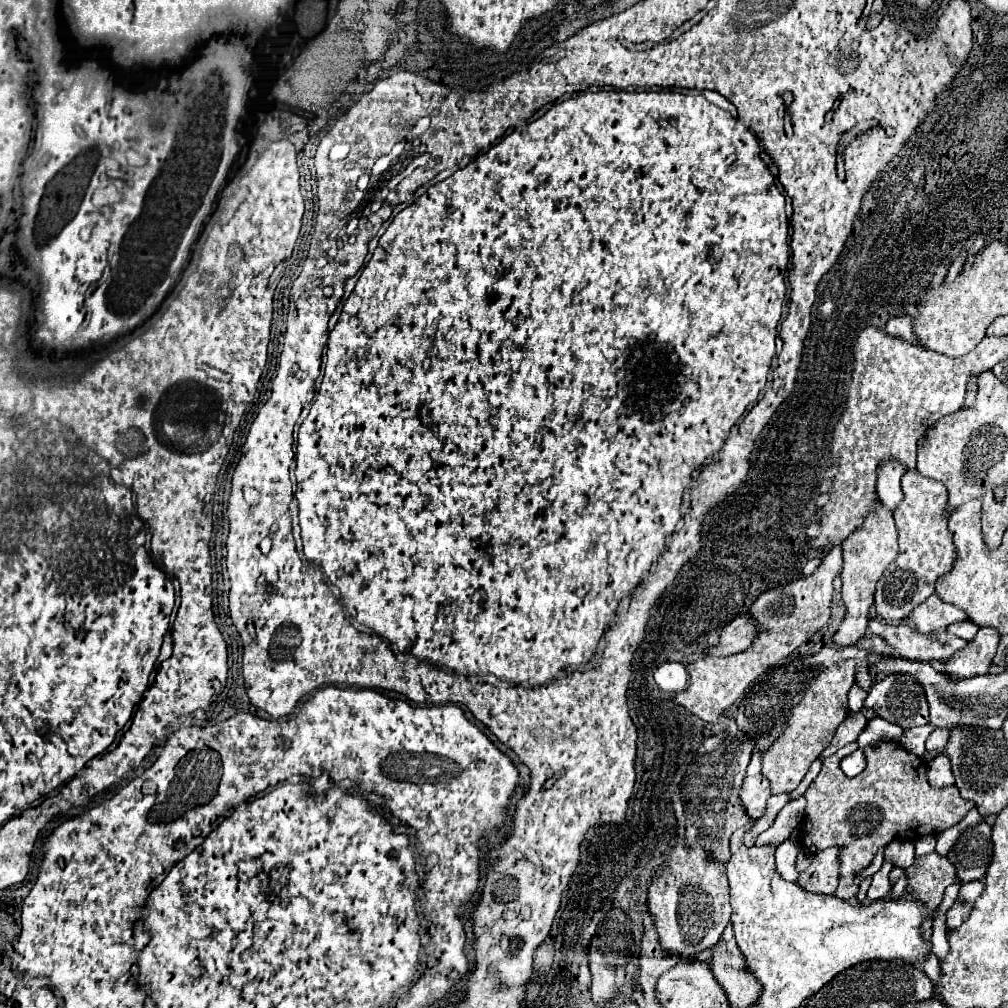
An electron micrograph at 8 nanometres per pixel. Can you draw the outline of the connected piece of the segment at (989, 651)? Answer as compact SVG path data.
M981 626L977 636L967 644L967 648L959 650L951 660L945 662L943 672L959 678L987 674L999 640L1001 640L1001 634L997 628Z

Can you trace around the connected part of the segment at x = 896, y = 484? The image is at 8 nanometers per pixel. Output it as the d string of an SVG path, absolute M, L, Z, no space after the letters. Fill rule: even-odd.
M887 462L879 470L877 494L879 494L881 504L891 512L895 512L895 508L899 506L899 496L903 496L903 490L901 490L903 474L905 474L905 468L899 462Z

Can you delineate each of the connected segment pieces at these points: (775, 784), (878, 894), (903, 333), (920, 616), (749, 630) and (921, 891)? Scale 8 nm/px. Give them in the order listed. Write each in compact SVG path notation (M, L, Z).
M843 660L829 668L823 668L811 682L811 686L805 688L803 698L797 702L797 706L791 710L789 726L785 728L781 738L771 746L771 750L761 756L761 772L765 778L769 778L773 794L791 792L799 786L811 762L817 760L817 756L829 746L837 726L847 718L847 692L855 682L855 666L855 660Z
M885 862L883 868L873 876L873 882L867 890L867 898L869 900L879 900L879 898L885 898L889 892L891 892L891 882L889 882L889 872L891 872L893 864Z
M909 316L891 317L887 322L886 332L911 344L918 345L913 331L913 319Z
M931 594L923 604L919 604L913 610L913 614L909 616L913 628L923 634L929 634L935 630L945 630L949 624L955 624L965 618L967 616L963 610L939 600L935 594Z
M739 614L735 616L721 632L721 640L717 646L709 648L707 654L711 656L729 656L747 650L753 640L759 636L759 626L749 614Z
M935 852L917 858L915 864L907 868L907 876L909 876L907 892L923 900L929 910L935 910L945 896L945 888L957 882L955 866Z

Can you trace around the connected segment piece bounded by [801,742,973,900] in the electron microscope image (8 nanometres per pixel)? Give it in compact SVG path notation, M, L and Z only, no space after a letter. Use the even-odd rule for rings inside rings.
M857 742L847 744L843 748L839 748L833 756L823 760L821 772L817 774L817 778L811 782L811 786L805 792L807 798L807 808L805 808L805 826L803 834L801 834L801 844L803 848L807 848L811 854L821 852L827 846L843 846L843 856L841 858L841 876L839 876L839 888L835 890L835 896L849 900L855 896L859 882L855 882L855 872L859 872L861 868L869 866L877 854L879 848L883 848L885 844L893 842L893 840L919 840L921 836L937 836L943 830L955 826L973 806L971 800L961 798L957 786L945 786L945 788L935 788L927 782L927 762L925 758L919 758L911 752L907 752L899 742L879 742L879 744L871 744L865 748L865 758L867 758L867 766L861 774L857 774L855 778L847 778L841 770L841 760L851 754L853 750L857 750Z

